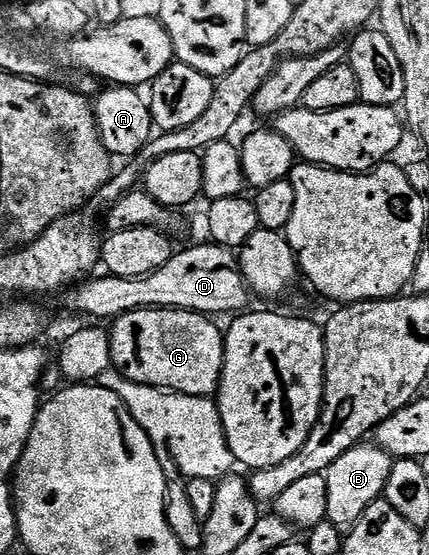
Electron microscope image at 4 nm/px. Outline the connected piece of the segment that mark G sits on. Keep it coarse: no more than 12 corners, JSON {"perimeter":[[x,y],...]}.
{"perimeter":[[198,311],[112,320],[131,383],[216,396],[225,337]]}

